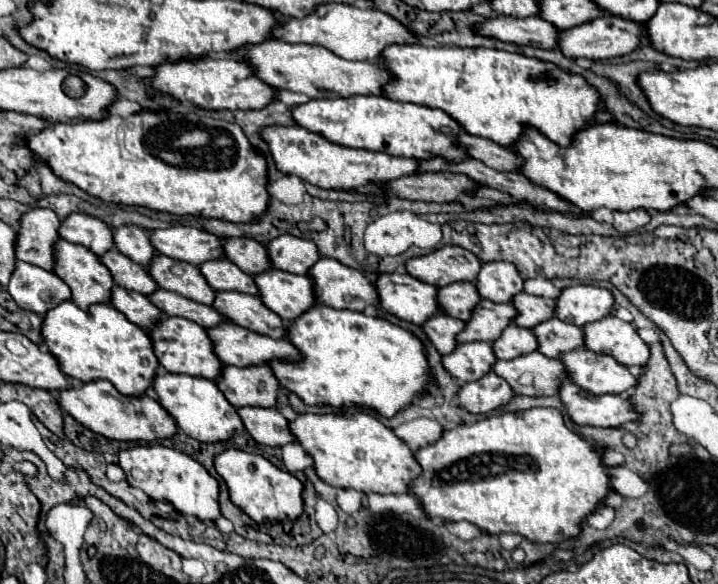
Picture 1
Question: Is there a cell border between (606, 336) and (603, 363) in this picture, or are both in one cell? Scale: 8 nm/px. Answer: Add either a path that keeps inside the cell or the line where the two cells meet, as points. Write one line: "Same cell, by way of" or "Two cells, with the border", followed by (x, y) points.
Two cells, with the border (585, 347), (593, 352), (610, 354), (615, 357), (615, 360), (626, 364), (628, 367)

